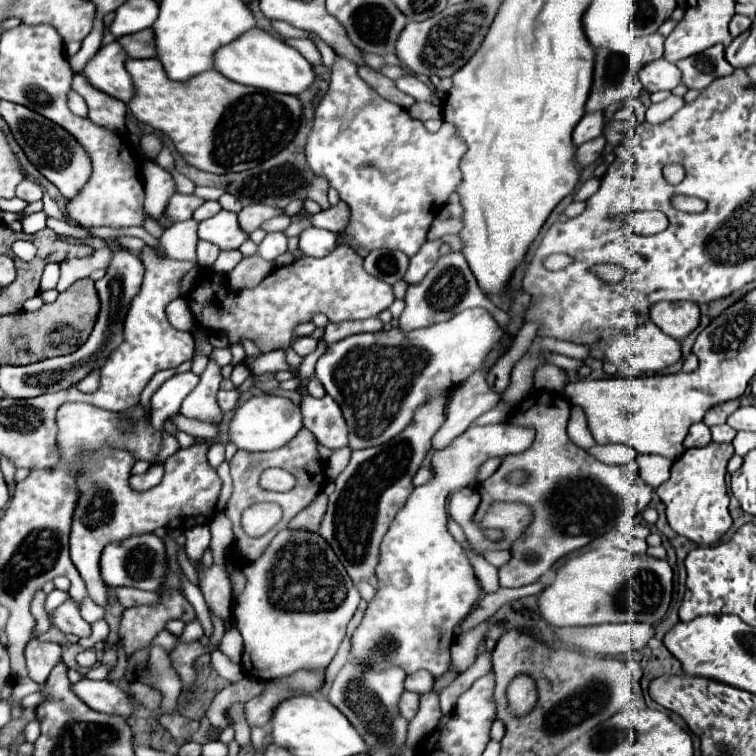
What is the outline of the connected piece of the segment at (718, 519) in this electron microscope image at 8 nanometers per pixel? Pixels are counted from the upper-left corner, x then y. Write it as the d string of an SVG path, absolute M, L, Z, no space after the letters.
M708 443L706 447L686 449L680 459L672 465L672 475L662 483L656 493L666 505L666 517L670 527L698 545L712 545L718 537L726 535L732 527L728 513L728 489L726 489L726 463L734 455L730 443Z

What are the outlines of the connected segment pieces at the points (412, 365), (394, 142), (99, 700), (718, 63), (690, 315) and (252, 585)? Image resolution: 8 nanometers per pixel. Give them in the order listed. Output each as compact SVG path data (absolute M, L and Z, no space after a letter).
M466 309L460 311L456 317L434 323L424 329L416 329L412 333L404 333L398 327L390 331L376 331L376 333L358 333L346 339L340 339L328 347L328 351L316 363L316 377L324 385L326 393L340 405L348 431L348 447L368 449L376 445L388 443L392 437L404 431L406 425L412 423L412 417L424 401L438 397L440 393L452 389L454 385L468 379L468 375L482 371L486 365L486 357L504 343L506 335L492 319L486 309Z
M336 57L330 89L316 107L312 133L306 141L306 159L316 175L328 177L330 185L352 211L348 227L336 235L338 245L362 247L366 251L380 247L398 249L412 257L426 243L432 219L442 211L448 195L462 179L458 163L466 153L466 145L456 137L456 129L450 123L442 123L436 133L426 131L422 121L412 119L404 109L380 97L356 71L358 67L354 63Z
M82 677L72 685L72 691L94 711L128 717L134 711L134 703L126 691L110 681L92 681Z
M714 45L704 53L686 57L676 67L682 71L682 85L688 89L706 89L718 77L734 73L734 67L724 59L724 45Z
M680 301L680 303L656 303L650 309L650 321L660 327L666 335L680 341L688 337L700 321L700 309L692 301Z
M282 529L256 561L244 565L244 575L246 587L234 603L244 637L244 675L270 681L298 669L326 669L360 603L360 593L328 541L306 529Z

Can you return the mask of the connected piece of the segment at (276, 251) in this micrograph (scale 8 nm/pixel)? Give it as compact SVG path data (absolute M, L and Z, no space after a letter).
M268 233L264 237L264 241L260 243L258 255L264 257L266 261L274 261L278 255L282 255L286 251L286 243L288 243L288 239L284 237L284 233Z

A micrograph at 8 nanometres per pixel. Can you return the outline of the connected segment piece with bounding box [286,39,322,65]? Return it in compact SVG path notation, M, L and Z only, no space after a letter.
M286 39L286 43L292 45L294 49L298 49L312 65L322 65L322 55L312 41L308 41L308 39Z

